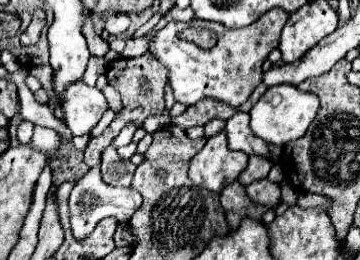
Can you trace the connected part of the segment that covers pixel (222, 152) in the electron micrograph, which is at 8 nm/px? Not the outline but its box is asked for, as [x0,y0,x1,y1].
[190,131,248,193]

